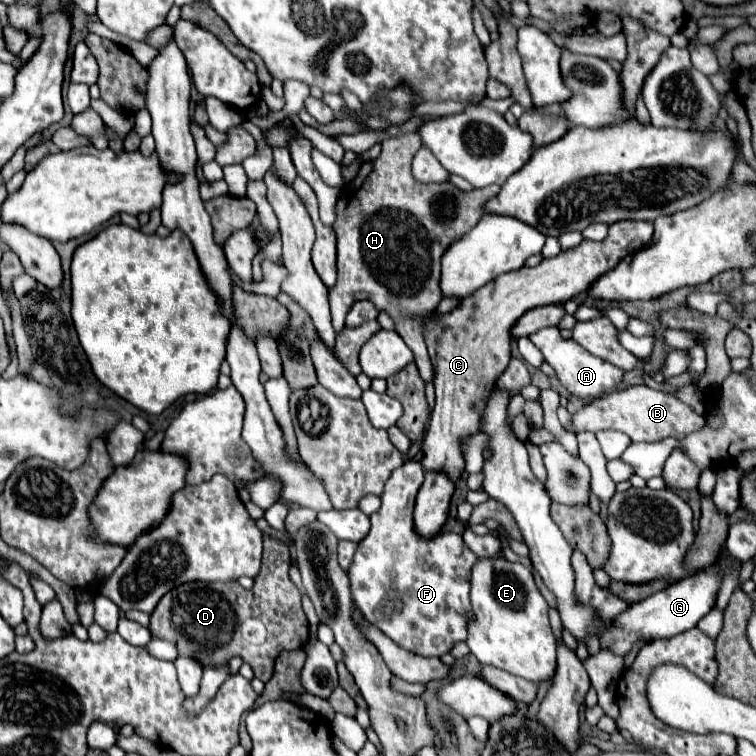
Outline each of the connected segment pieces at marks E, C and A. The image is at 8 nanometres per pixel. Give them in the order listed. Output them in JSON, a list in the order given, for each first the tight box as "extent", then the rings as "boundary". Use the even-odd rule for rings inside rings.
[{"extent":[467,555,555,683],"boundary":[[[499,555],[477,557],[471,569],[471,611],[473,619],[467,625],[467,647],[481,663],[491,663],[533,683],[541,683],[555,673],[555,637],[549,625],[549,605],[539,593],[533,573],[525,565],[511,563]]]},{"extent":[421,221,653,483],"boundary":[[[619,221],[619,223],[609,227],[609,235],[603,241],[585,239],[585,241],[581,241],[581,245],[577,245],[573,249],[565,249],[551,259],[543,259],[535,267],[521,267],[519,271],[505,273],[505,275],[497,277],[495,281],[487,283],[485,287],[481,287],[471,297],[463,299],[459,303],[459,307],[455,307],[447,315],[443,315],[439,321],[435,321],[433,315],[427,317],[423,335],[425,335],[429,357],[431,357],[433,369],[435,369],[435,379],[433,379],[433,383],[435,383],[435,407],[431,411],[429,431],[425,433],[425,439],[423,439],[421,465],[423,465],[425,471],[449,475],[449,479],[453,483],[457,483],[461,479],[461,475],[465,471],[463,443],[465,443],[467,437],[479,433],[479,419],[481,419],[481,411],[485,407],[487,395],[489,395],[491,387],[495,385],[495,381],[499,379],[499,375],[509,365],[511,339],[513,339],[511,329],[513,329],[515,321],[519,321],[521,315],[527,313],[533,307],[551,305],[551,303],[565,303],[571,297],[583,293],[587,289],[587,285],[591,285],[599,275],[611,271],[625,255],[631,255],[637,249],[645,247],[649,243],[651,235],[653,235],[653,223],[651,221]]]},{"extent":[529,327,625,401],"boundary":[[[557,327],[541,329],[535,335],[531,335],[529,339],[543,353],[545,361],[555,369],[557,379],[561,381],[561,385],[577,399],[589,401],[589,399],[603,397],[605,393],[615,391],[623,383],[623,377],[625,377],[623,369],[615,367],[613,363],[607,363],[605,359],[599,359],[597,355],[591,355],[589,351],[583,351],[583,347],[579,347],[579,343],[575,343],[573,339],[563,339]]]}]

